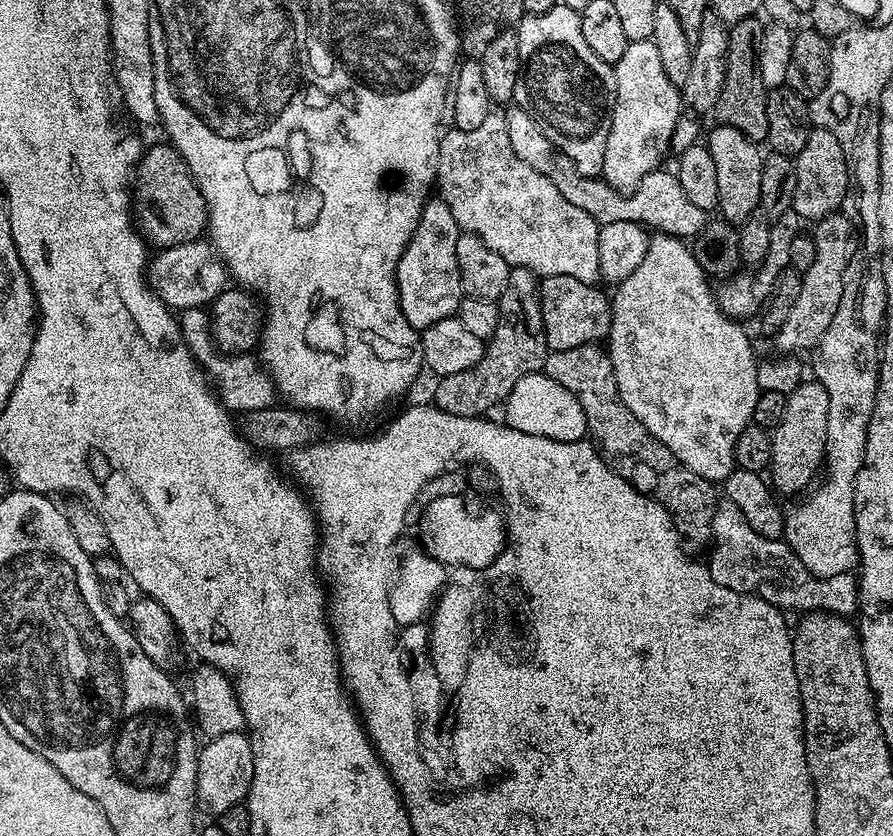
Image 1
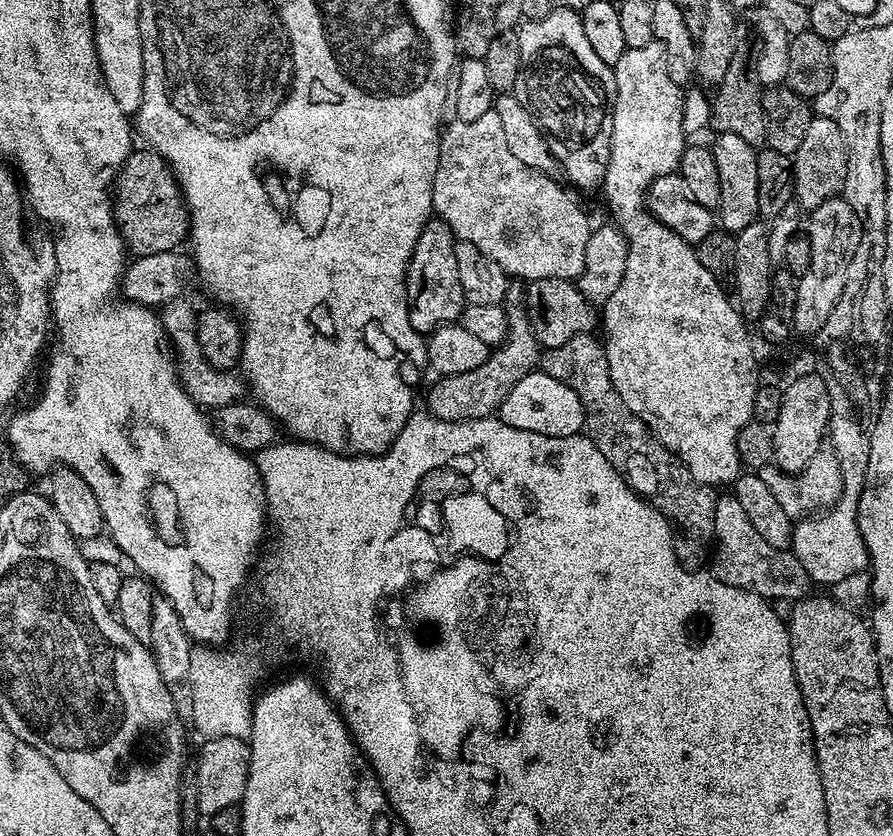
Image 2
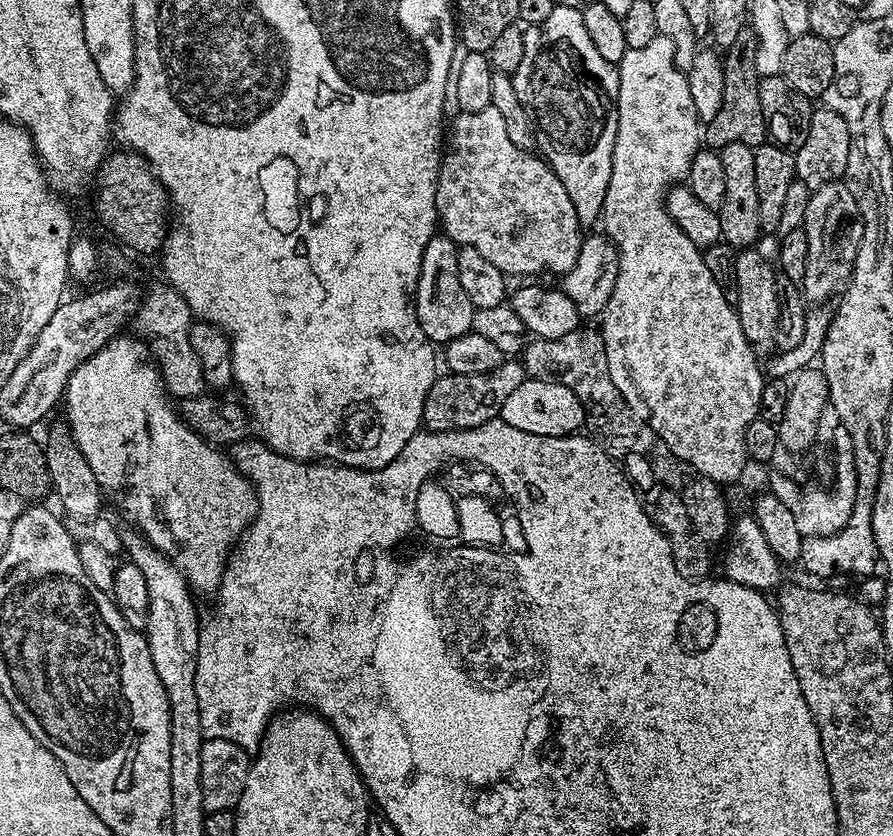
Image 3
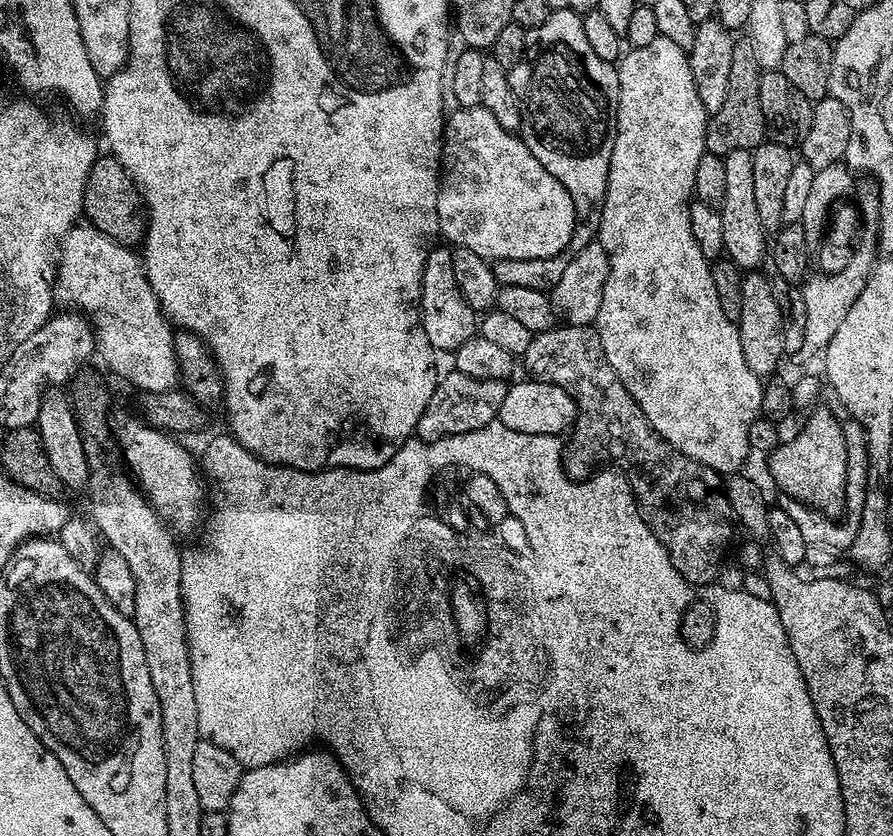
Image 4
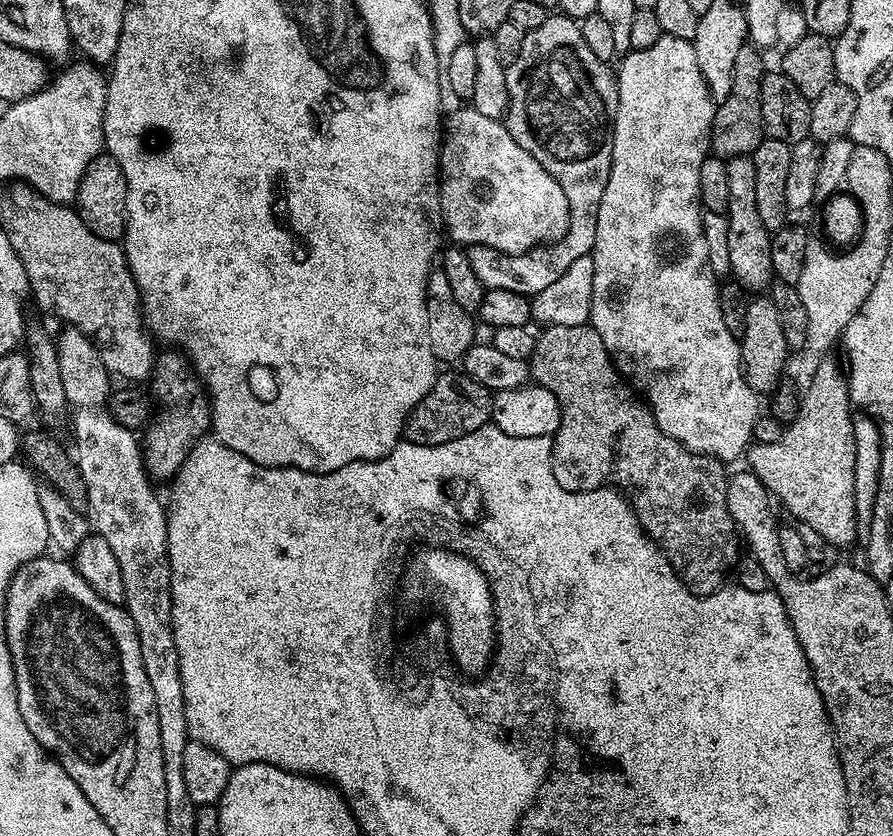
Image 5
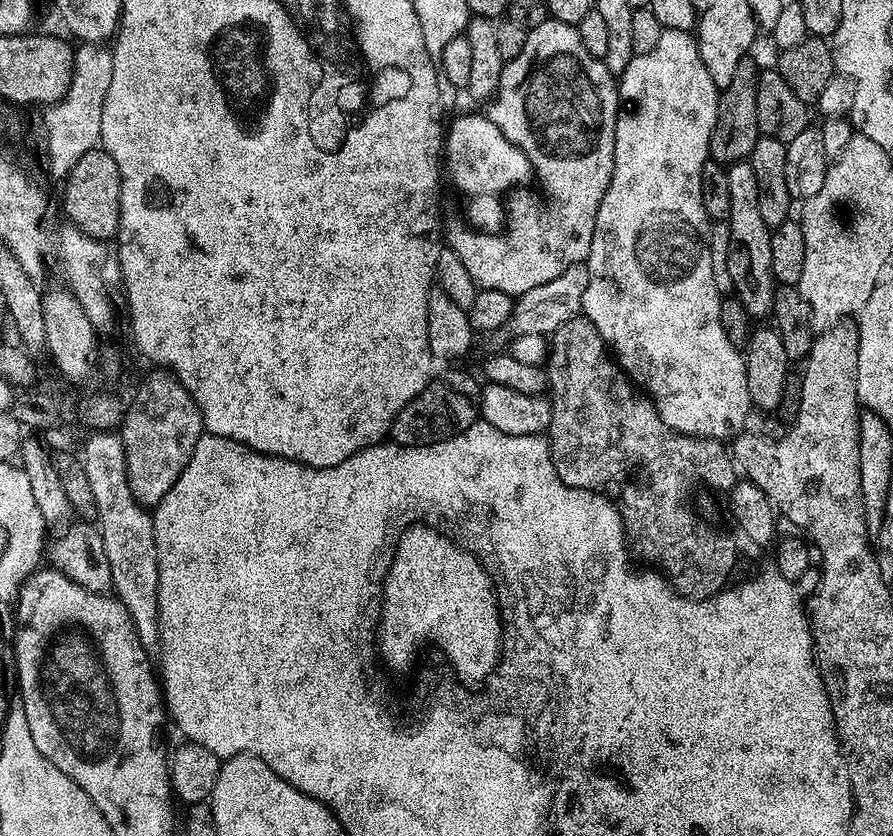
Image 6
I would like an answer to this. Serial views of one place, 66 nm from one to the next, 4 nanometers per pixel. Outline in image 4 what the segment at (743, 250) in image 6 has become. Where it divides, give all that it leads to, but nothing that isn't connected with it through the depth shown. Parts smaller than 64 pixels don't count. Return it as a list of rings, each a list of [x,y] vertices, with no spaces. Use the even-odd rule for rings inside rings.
[[[734,150],[723,157],[726,166],[726,198],[720,203],[719,210],[724,251],[727,259],[734,261],[741,270],[756,270],[766,260],[766,233],[758,218],[758,205],[754,199],[754,158],[746,150]]]

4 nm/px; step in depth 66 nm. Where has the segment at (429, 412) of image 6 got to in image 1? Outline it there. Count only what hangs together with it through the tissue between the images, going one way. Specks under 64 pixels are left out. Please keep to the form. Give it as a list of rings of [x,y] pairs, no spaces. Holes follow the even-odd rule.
[[[509,267],[506,287],[500,299],[495,301],[498,310],[498,326],[485,343],[482,358],[470,370],[462,374],[442,376],[435,381],[434,403],[446,414],[483,417],[492,407],[503,405],[514,390],[518,378],[541,371],[550,351],[542,326],[538,277],[525,268]]]

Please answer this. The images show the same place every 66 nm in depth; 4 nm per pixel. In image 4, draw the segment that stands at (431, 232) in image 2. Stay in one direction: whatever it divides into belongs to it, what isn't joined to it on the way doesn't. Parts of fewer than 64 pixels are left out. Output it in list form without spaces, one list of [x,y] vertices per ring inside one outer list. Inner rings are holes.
[[[437,246],[428,253],[422,270],[422,290],[420,291],[420,321],[430,338],[430,346],[437,353],[454,354],[462,342],[466,342],[478,332],[478,314],[462,298],[458,282],[454,278],[454,258],[452,248]]]

